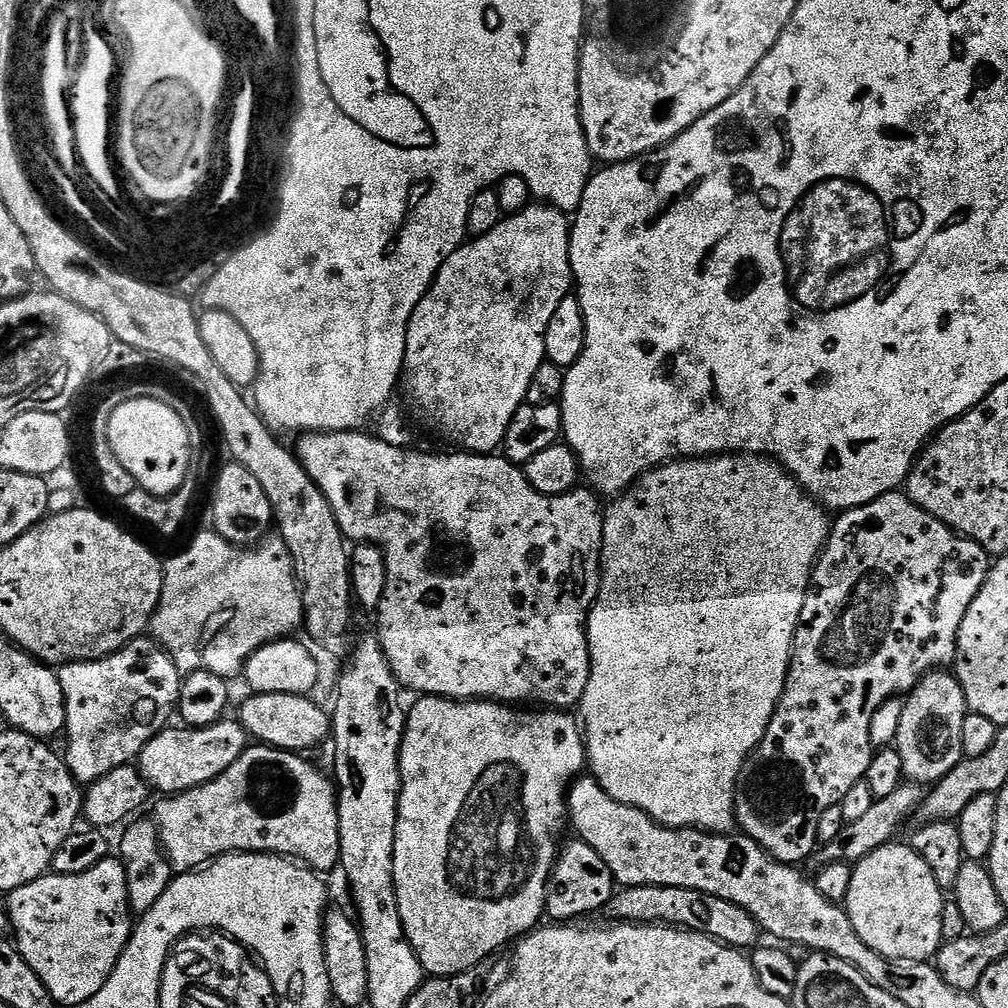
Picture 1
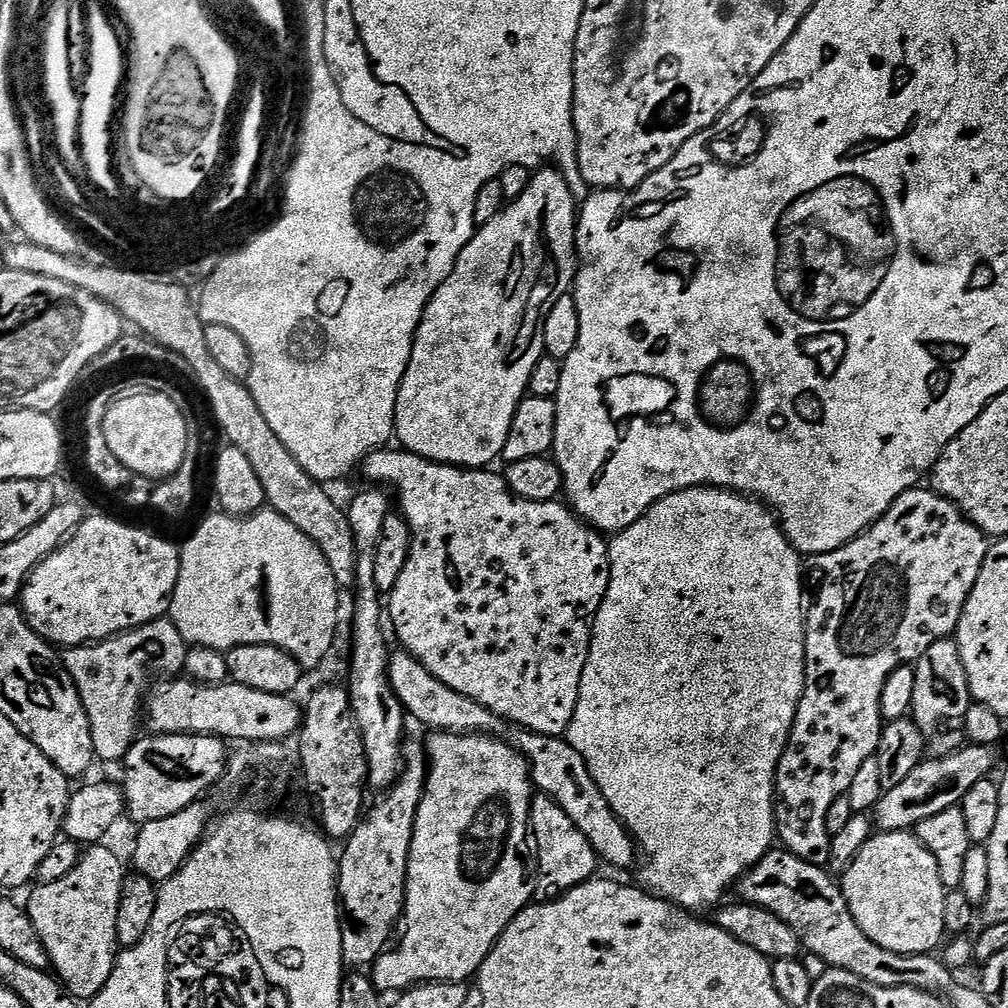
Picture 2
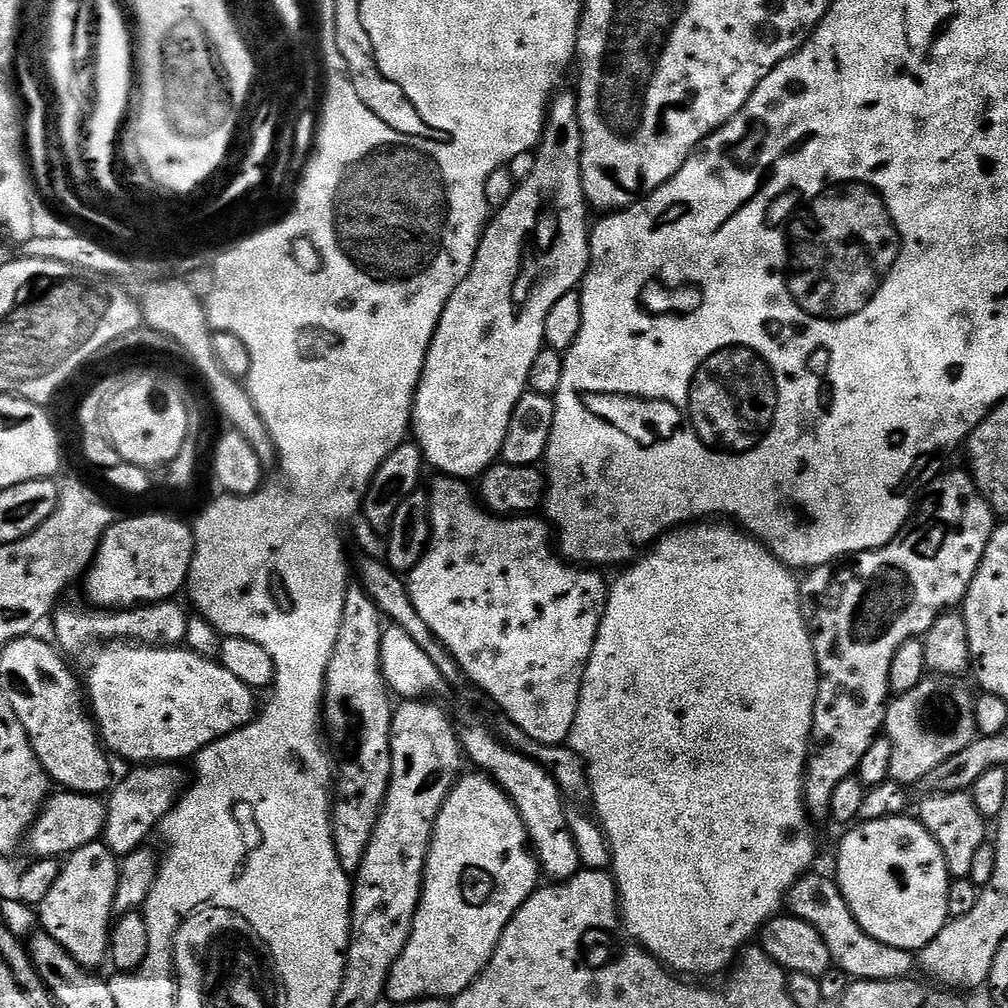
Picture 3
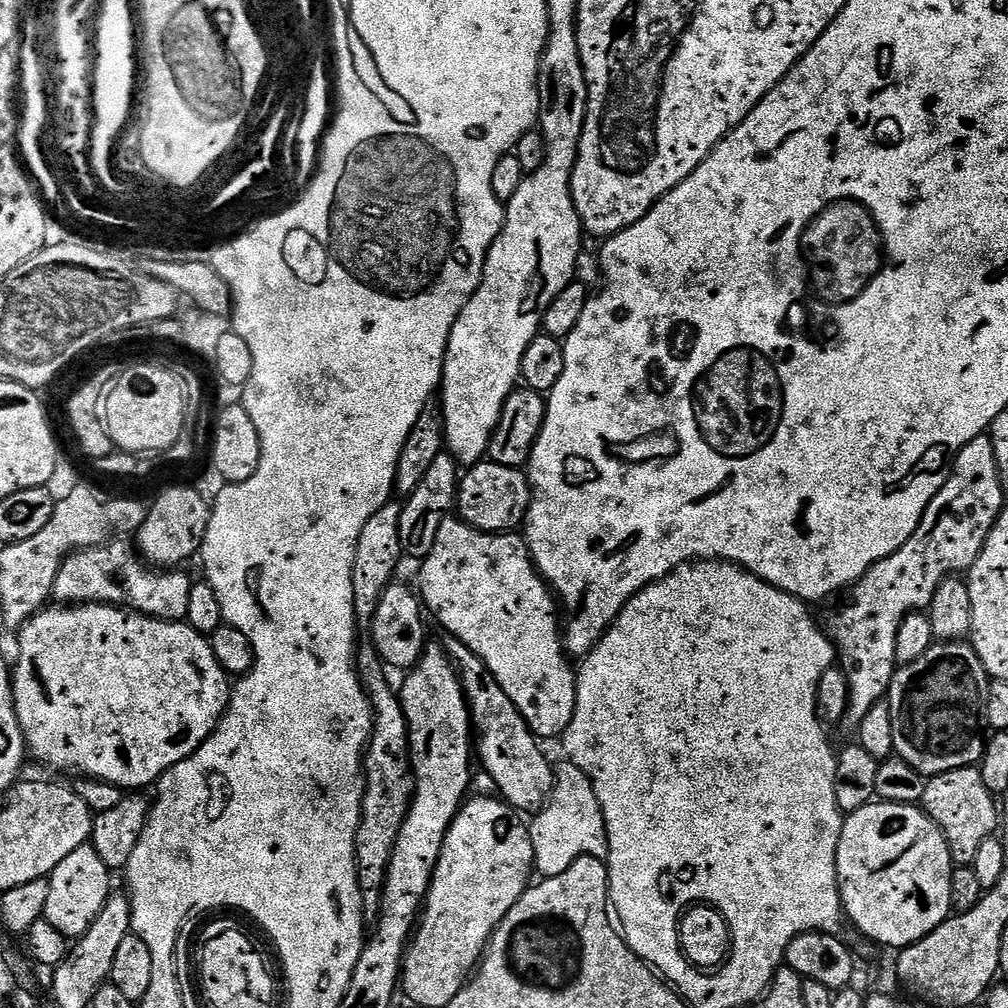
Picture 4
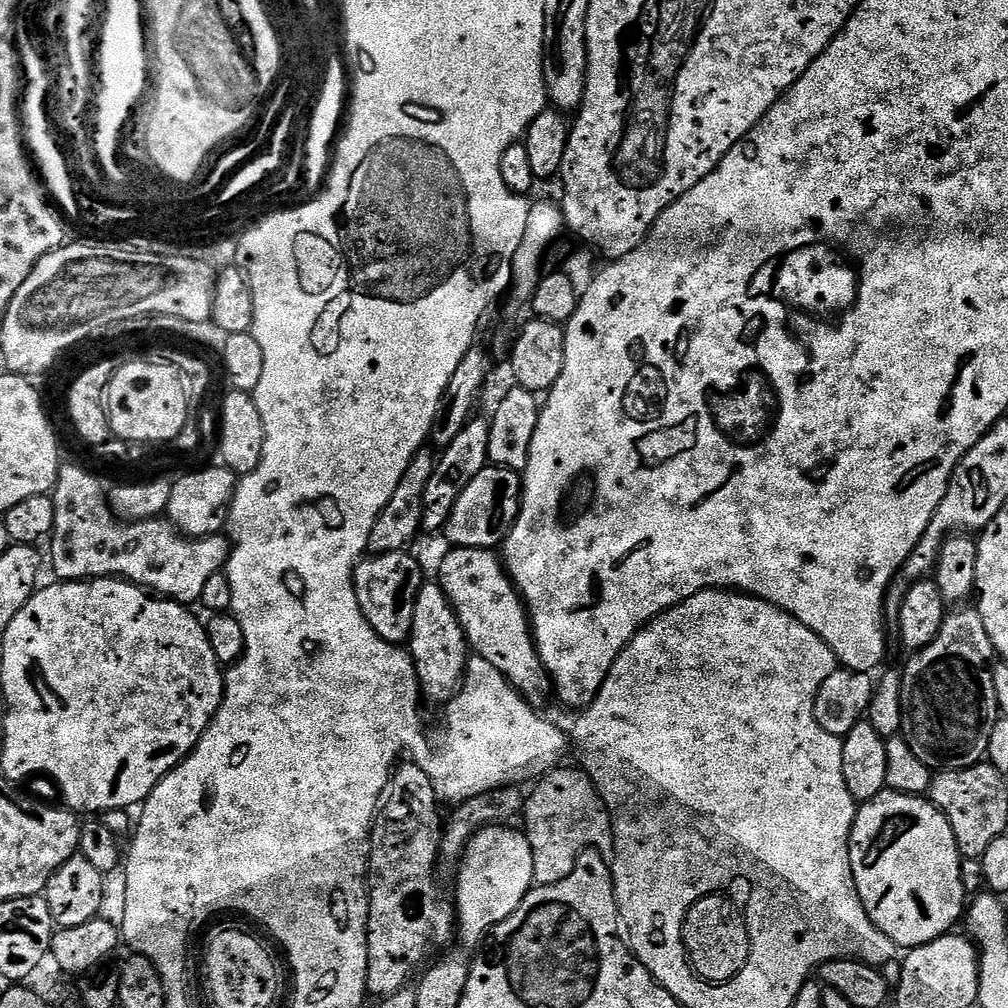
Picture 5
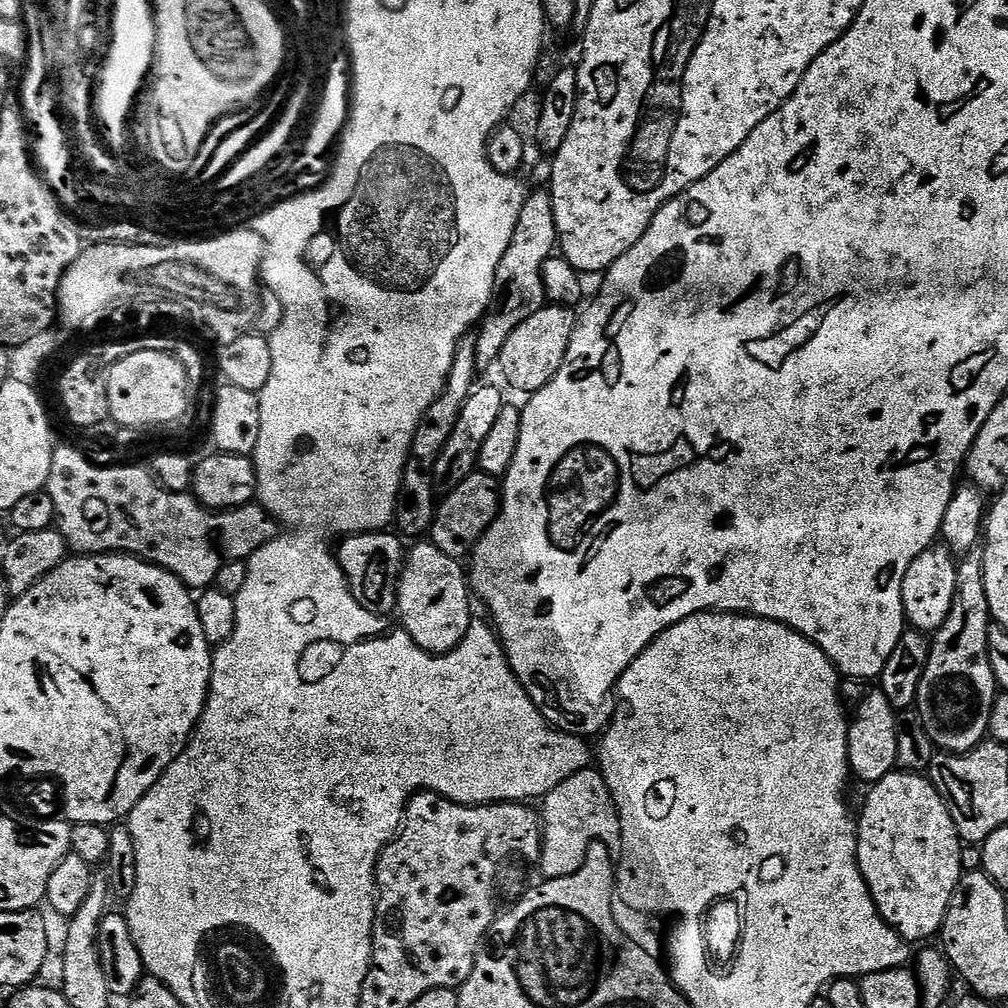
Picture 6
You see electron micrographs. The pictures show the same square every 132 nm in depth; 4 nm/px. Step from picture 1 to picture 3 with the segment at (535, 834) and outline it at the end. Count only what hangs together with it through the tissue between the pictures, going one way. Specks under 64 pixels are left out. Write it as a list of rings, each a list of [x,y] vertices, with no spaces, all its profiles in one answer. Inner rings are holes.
[[[464,774],[457,779],[455,786],[450,790],[446,802],[442,806],[442,810],[438,814],[438,822],[434,826],[434,834],[432,835],[430,850],[428,851],[426,866],[424,867],[424,889],[420,892],[420,904],[414,914],[410,938],[406,942],[398,962],[394,962],[392,973],[388,976],[386,996],[389,1001],[392,999],[396,1004],[410,1006],[415,1000],[448,1000],[464,993],[484,973],[484,967],[490,962],[490,958],[494,954],[494,950],[498,946],[506,926],[512,921],[518,909],[532,897],[532,893],[536,891],[542,880],[538,861],[528,843],[528,831],[524,828],[524,823],[518,814],[518,810],[512,805],[512,799],[496,785],[492,777],[483,774],[472,775],[476,776]]]

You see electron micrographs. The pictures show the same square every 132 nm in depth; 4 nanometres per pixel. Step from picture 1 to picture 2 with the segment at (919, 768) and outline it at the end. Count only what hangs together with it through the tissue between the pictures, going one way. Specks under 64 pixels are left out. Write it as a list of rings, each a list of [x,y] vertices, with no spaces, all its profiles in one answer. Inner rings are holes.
[[[955,639],[934,642],[934,646],[930,646],[930,650],[926,650],[926,654],[920,656],[914,667],[916,681],[910,718],[922,734],[924,750],[929,757],[949,756],[965,743],[962,721],[966,710],[970,710],[974,703],[966,670],[962,666],[962,654]]]

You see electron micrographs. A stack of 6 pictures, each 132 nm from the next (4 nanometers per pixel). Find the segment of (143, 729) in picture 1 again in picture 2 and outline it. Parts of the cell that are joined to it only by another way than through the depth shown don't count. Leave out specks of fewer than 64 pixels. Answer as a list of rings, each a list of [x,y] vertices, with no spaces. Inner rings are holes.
[[[165,618],[134,628],[130,632],[122,632],[111,640],[86,644],[83,648],[70,648],[63,653],[64,666],[72,675],[82,705],[89,716],[97,761],[123,761],[124,755],[138,739],[136,723],[139,720],[141,723],[146,693],[150,688],[148,672],[165,672],[163,675],[168,678],[183,673],[189,647],[189,641],[178,634],[171,619]]]

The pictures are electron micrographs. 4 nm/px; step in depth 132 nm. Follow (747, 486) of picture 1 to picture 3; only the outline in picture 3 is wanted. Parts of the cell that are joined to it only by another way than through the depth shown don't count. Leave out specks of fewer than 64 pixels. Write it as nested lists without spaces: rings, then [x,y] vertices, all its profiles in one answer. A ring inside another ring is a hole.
[[[693,522],[687,526],[681,526],[673,531],[665,532],[639,559],[629,563],[621,572],[624,573],[616,581],[613,579],[608,589],[608,608],[604,611],[604,617],[600,623],[600,632],[596,635],[594,650],[590,654],[588,665],[584,671],[584,680],[580,684],[578,714],[574,718],[574,726],[572,727],[572,733],[567,738],[567,743],[580,755],[584,768],[588,771],[590,800],[591,803],[596,803],[594,816],[600,827],[603,828],[604,835],[608,838],[608,848],[612,851],[610,872],[616,881],[623,931],[639,947],[649,952],[655,960],[659,960],[665,968],[679,974],[681,977],[716,976],[719,972],[725,971],[724,973],[727,973],[737,963],[738,957],[743,953],[744,949],[749,947],[759,937],[760,931],[764,929],[765,924],[772,917],[779,916],[785,911],[788,894],[791,892],[792,887],[803,876],[809,875],[811,868],[808,867],[816,860],[816,836],[812,833],[814,824],[809,817],[808,809],[804,802],[804,769],[808,763],[808,753],[812,743],[814,706],[818,698],[820,668],[816,664],[816,651],[812,645],[813,633],[810,631],[810,624],[806,619],[805,609],[802,607],[802,584],[799,579],[796,581],[792,577],[795,576],[793,569],[786,567],[767,546],[760,543],[756,537],[748,535],[747,532],[728,522]]]

